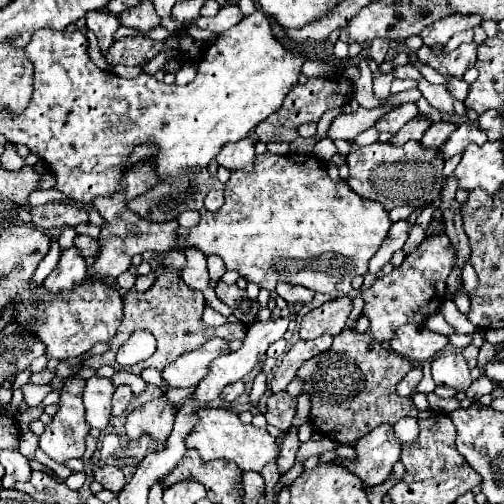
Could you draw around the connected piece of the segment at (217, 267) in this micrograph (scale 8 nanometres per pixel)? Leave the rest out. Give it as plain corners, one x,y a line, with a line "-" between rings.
210,256
208,258
208,272
210,272
212,282
218,282
222,278
222,274
226,272
226,266
224,266
224,262
218,256

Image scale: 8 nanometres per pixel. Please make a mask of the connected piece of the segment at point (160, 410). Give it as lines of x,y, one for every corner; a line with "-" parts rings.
164,396
146,402
132,410
126,418
126,434
128,438
140,438
140,434
152,434
152,438
166,440
172,432
176,418
176,406
168,402

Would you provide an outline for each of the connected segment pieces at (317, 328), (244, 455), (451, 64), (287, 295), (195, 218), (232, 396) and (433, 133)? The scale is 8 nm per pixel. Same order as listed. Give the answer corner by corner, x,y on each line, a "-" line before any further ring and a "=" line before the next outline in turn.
350,296
336,298
336,300
322,304
316,310
310,310
304,314
304,318
300,322
300,338
304,338
304,340
318,338
326,332
336,336
344,328
350,312
352,312
352,298
=
204,408
204,410
196,410
200,422
196,424
196,428
186,436
186,444
196,448
202,456
202,460
216,460
216,458
224,458
224,460
232,460
236,462
242,470
252,470
252,472
260,472
264,468
264,464
276,460
278,456
278,446
276,446
276,438
272,438
266,428
256,428
252,424
242,424
240,418
224,408
=
470,42
470,44
460,44
454,52
448,52
448,54
436,54
436,52
430,52
426,46
422,46
416,56
420,62
428,64
430,68
434,68
436,72
440,72
442,76
454,76
454,78
462,78
464,72
468,68
474,66
476,62
476,44
=
280,282
280,286
276,286
276,292
278,296
282,296
288,304
296,304
296,302
312,302
314,298
314,292
304,288
304,286
298,286
298,284
288,284
288,282
=
186,210
177,219
180,226
190,229
199,223
200,214
198,211
=
238,380
238,382
234,382
234,384
226,384
224,390
222,390
222,394
220,394
220,398
226,400
226,402
232,402
232,400
236,400
242,392
244,392
244,382
=
440,120
440,122
432,124
432,126
426,130
426,134
424,134
424,138
422,138
420,142
422,142
422,146
436,146
436,148
438,148
438,146
442,146
442,144
450,138
450,134
452,134
456,128
458,128
456,124

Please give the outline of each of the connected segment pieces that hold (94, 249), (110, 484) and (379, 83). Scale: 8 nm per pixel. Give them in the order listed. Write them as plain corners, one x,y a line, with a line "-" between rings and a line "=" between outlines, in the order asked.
80,234
76,238
74,246
80,246
80,252
84,252
86,258
94,258
98,254
98,250
100,250
100,242
94,240
94,238
90,238
90,236
84,236
84,234
=
94,466
94,480
100,482
106,490
110,490
114,494
120,494
126,484
124,472
118,466
104,466
104,468
=
392,72
388,74
380,74
376,80
374,80
374,96
378,100
384,100
390,96
390,84
392,84

